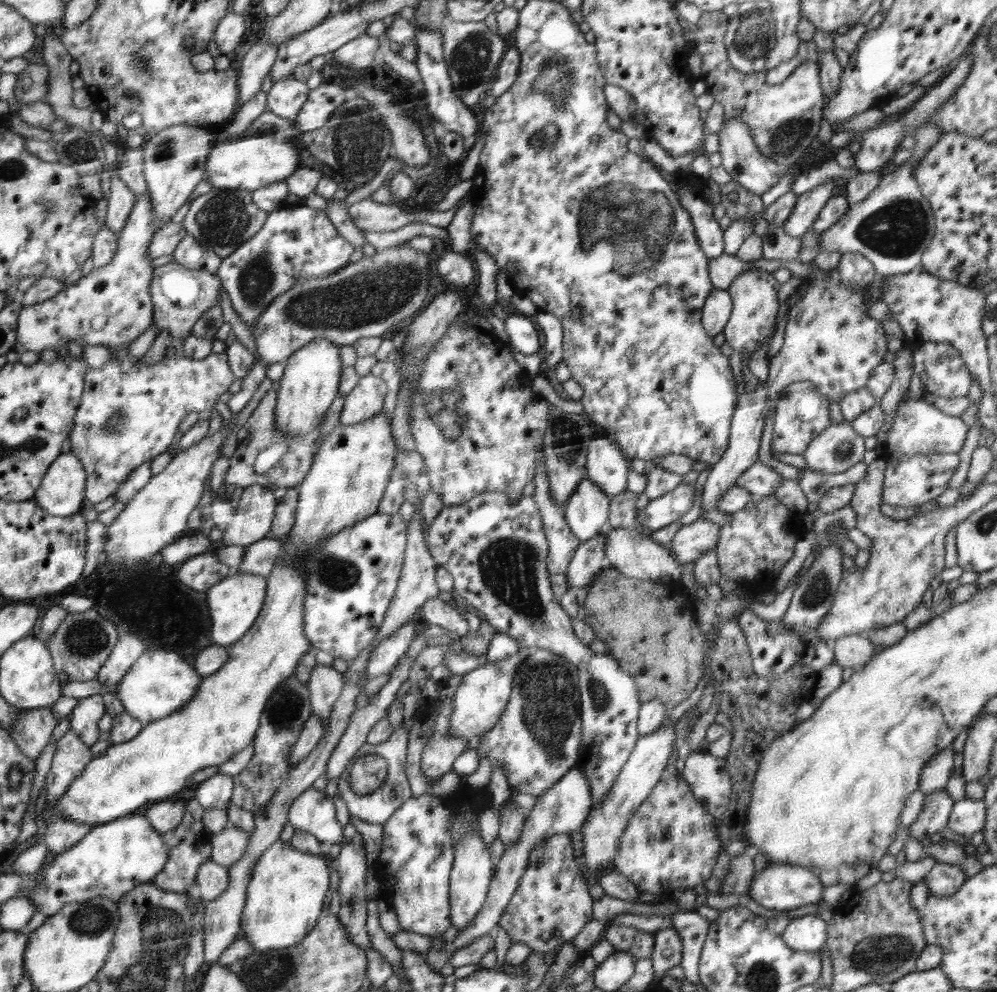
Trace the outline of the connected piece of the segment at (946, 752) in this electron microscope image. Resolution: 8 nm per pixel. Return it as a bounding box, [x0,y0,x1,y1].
[917,745,955,795]

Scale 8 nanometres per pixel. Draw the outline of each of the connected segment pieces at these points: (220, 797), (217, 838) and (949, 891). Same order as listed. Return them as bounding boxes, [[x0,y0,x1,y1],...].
[[194,772,234,809],[211,825,250,865],[923,863,968,898]]

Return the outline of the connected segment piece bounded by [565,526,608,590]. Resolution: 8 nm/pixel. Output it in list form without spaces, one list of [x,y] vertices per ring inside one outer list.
[[[608,526],[598,533],[594,538],[580,543],[576,549],[567,573],[567,584],[571,586],[570,590],[575,588],[588,587],[591,584],[592,577],[597,575],[607,564],[605,549],[605,534]]]

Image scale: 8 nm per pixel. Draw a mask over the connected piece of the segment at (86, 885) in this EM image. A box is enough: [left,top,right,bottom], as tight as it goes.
[28,812,168,917]

